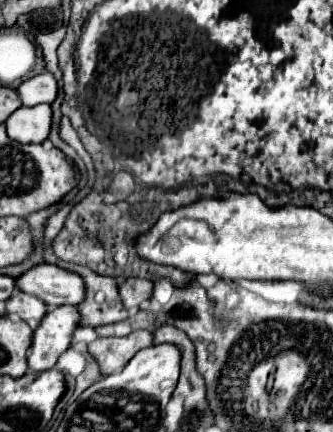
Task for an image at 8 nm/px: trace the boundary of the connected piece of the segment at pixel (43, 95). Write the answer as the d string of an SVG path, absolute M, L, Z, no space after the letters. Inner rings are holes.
M43 71L23 81L17 87L17 93L21 95L21 103L25 107L33 107L39 103L53 103L53 99L57 97L57 81L49 71Z

